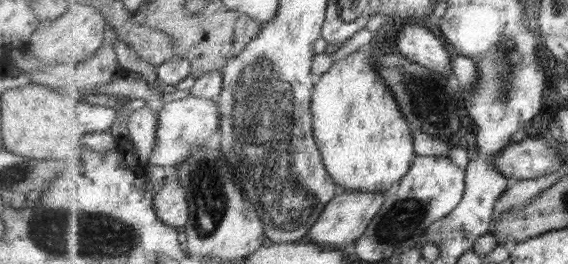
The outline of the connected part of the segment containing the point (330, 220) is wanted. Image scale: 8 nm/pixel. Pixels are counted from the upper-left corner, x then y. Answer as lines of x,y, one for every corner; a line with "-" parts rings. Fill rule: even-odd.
340,190
340,192
326,205
325,211
319,217
319,221
312,227
309,241
317,242
323,246
355,245
369,227
371,221
383,207
387,195
392,190
383,192
359,192

